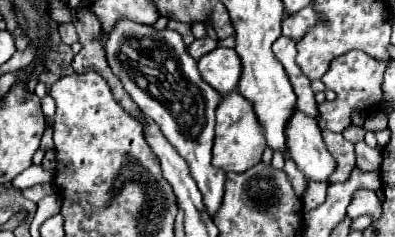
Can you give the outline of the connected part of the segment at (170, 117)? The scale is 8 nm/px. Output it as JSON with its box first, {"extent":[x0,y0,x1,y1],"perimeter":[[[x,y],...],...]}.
{"extent":[105,20,225,218],"perimeter":[[[121,20],[109,34],[105,52],[113,74],[121,80],[133,102],[145,116],[159,124],[165,138],[189,164],[191,176],[203,194],[205,208],[213,218],[225,194],[225,172],[211,164],[215,110],[221,102],[219,92],[201,78],[197,62],[189,56],[183,38],[175,30],[165,28],[157,32],[151,26]]]}

